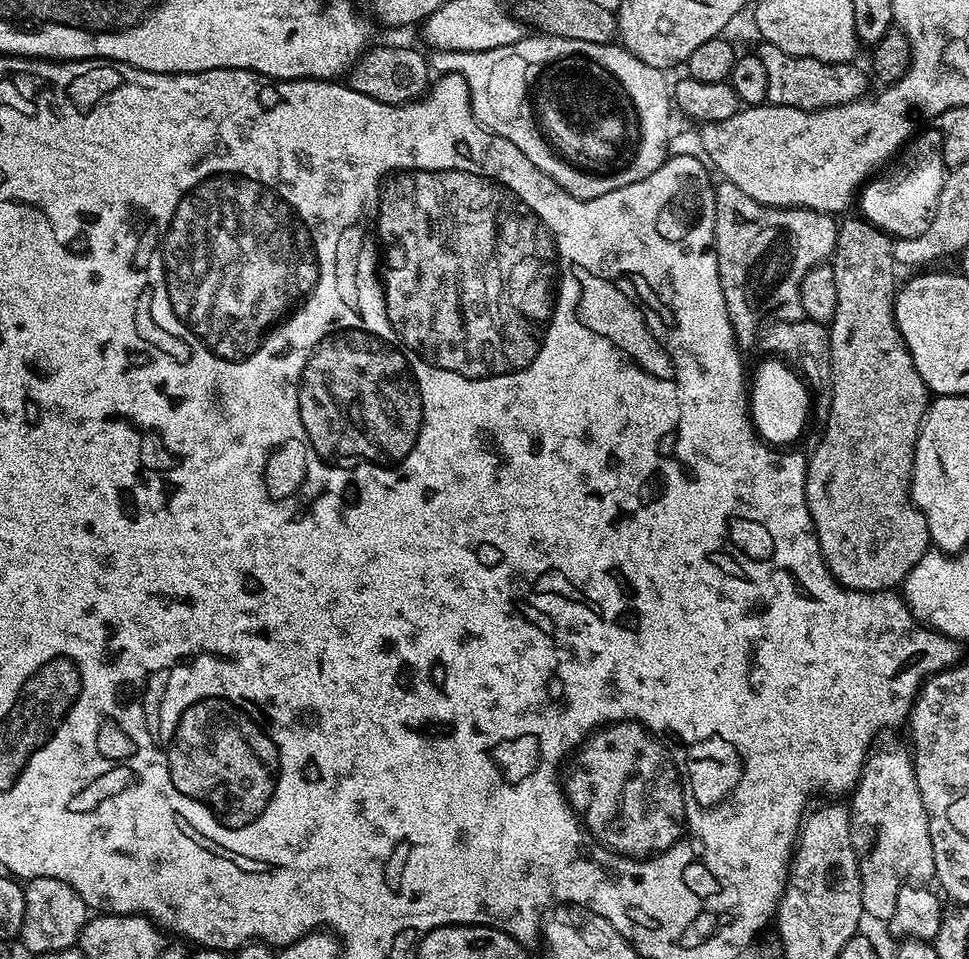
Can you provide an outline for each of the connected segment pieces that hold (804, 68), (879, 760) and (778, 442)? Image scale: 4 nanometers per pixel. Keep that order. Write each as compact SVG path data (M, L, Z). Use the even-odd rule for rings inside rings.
M761 43L758 55L762 66L766 66L768 83L767 103L781 104L791 108L833 108L861 99L869 91L869 77L859 72L855 63L827 64L805 56L791 56L778 46ZM868 88L868 89L867 89Z
M907 747L904 748L884 748L881 752L873 751L868 759L864 762L864 770L860 773L860 781L855 786L854 791L851 793L850 803L852 817L852 847L856 849L858 863L860 865L860 893L862 894L862 906L865 913L880 922L886 922L894 914L894 905L898 902L898 890L902 890L902 886L909 882L928 882L935 877L936 871L934 870L934 850L930 842L930 830L928 829L928 815L926 814L926 806L922 802L922 794L918 790L918 782L916 781L916 765L914 763L914 756Z
M766 358L756 370L749 387L749 415L752 425L765 443L772 446L788 446L804 430L808 418L809 389L803 379L784 361Z

